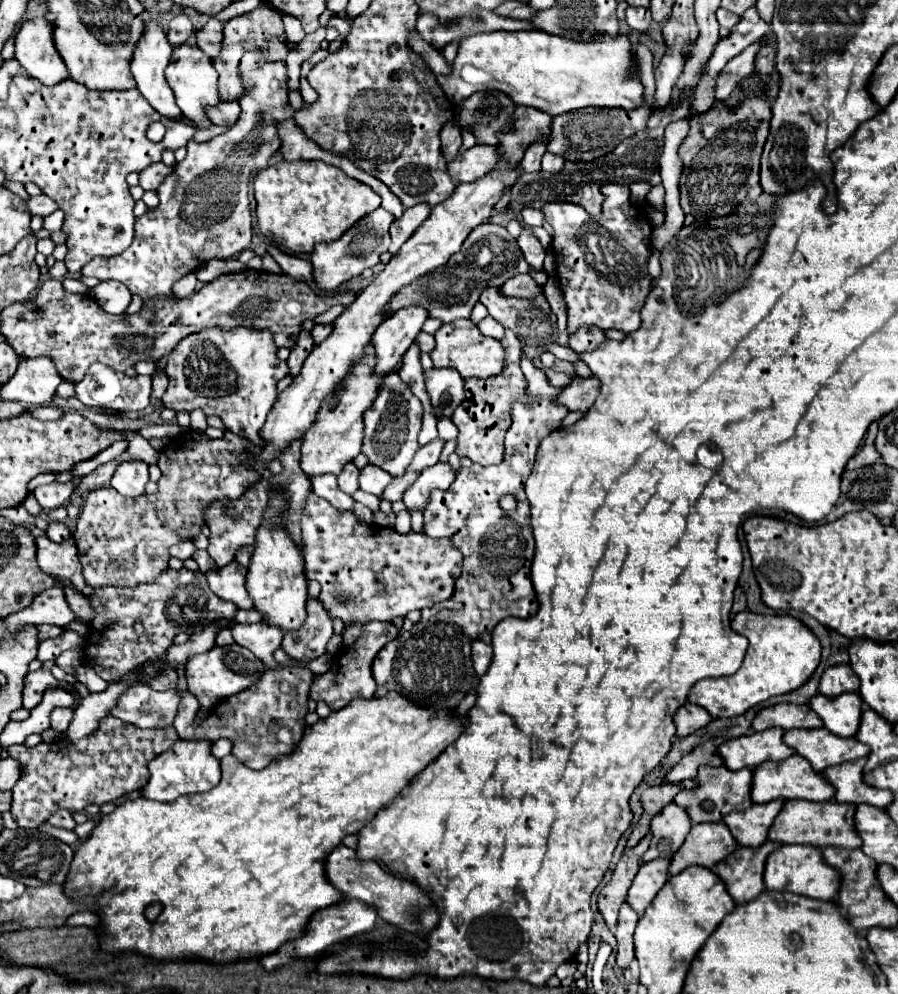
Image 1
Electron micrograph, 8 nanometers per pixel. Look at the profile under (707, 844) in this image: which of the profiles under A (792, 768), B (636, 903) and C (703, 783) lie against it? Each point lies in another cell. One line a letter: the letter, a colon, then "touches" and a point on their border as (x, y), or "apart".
A: apart
B: touches (667, 868)
C: touches (707, 822)

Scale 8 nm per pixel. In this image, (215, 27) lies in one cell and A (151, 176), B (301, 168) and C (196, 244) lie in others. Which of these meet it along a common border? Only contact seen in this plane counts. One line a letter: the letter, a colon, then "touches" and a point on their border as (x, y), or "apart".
A: apart
B: apart
C: apart

